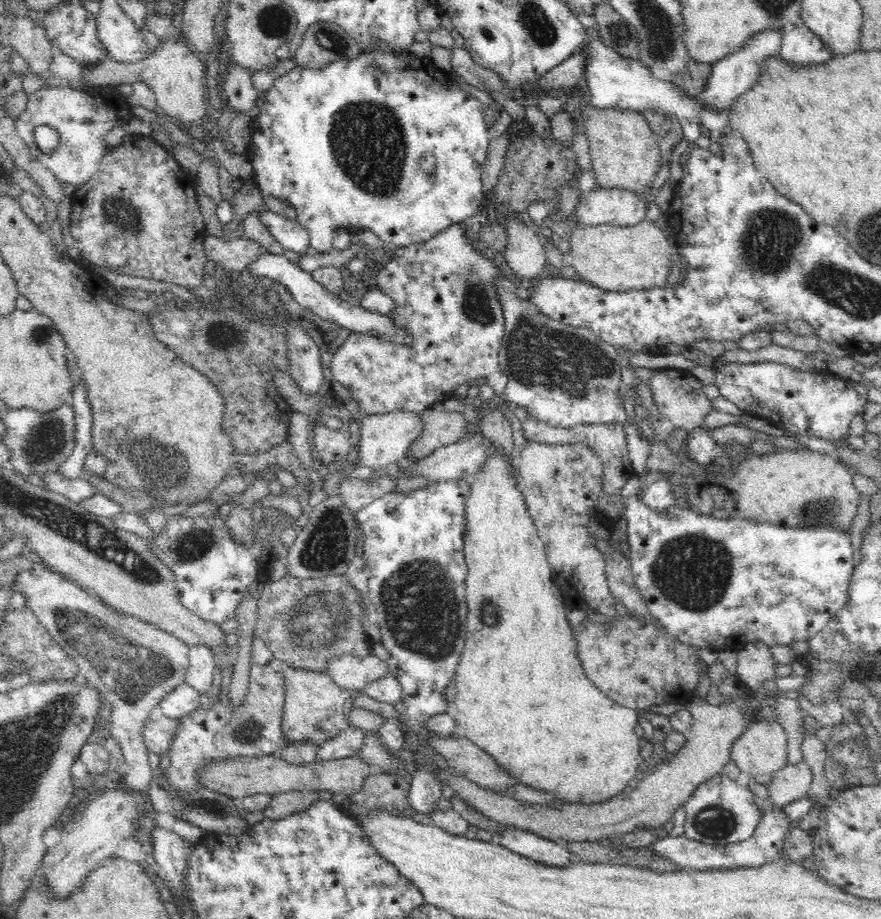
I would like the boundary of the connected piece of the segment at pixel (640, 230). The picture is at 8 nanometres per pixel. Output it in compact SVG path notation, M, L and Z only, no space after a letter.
M642 221L631 227L612 224L573 224L570 233L571 263L581 279L606 291L626 292L662 288L673 266L675 248L670 237L654 223Z

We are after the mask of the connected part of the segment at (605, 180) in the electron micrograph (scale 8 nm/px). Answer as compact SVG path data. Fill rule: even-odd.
M590 106L581 107L579 113L584 125L584 132L590 144L592 161L597 185L601 188L618 188L635 192L647 200L651 191L650 184L656 179L662 166L657 137L648 125L644 114L638 110L618 108L596 109Z

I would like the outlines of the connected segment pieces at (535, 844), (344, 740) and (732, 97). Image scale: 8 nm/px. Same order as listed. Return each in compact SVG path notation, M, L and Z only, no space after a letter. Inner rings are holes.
M508 826L494 834L504 847L535 862L550 867L566 867L570 864L570 852L559 843L545 839L536 833Z
M350 725L348 730L338 733L334 738L319 745L316 759L336 760L356 755L356 752L364 746L364 738L366 738L364 734L363 729Z
M766 29L754 33L742 46L734 52L728 53L724 58L711 64L712 72L707 80L704 92L698 95L707 108L716 109L717 112L732 110L735 100L748 92L758 80L764 62L772 56L779 54L782 46L781 37L784 30Z

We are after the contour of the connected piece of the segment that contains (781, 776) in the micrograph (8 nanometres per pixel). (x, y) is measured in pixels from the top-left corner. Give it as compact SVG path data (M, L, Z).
M806 761L787 764L772 776L767 784L770 800L776 807L785 807L808 795L812 784L812 769Z

